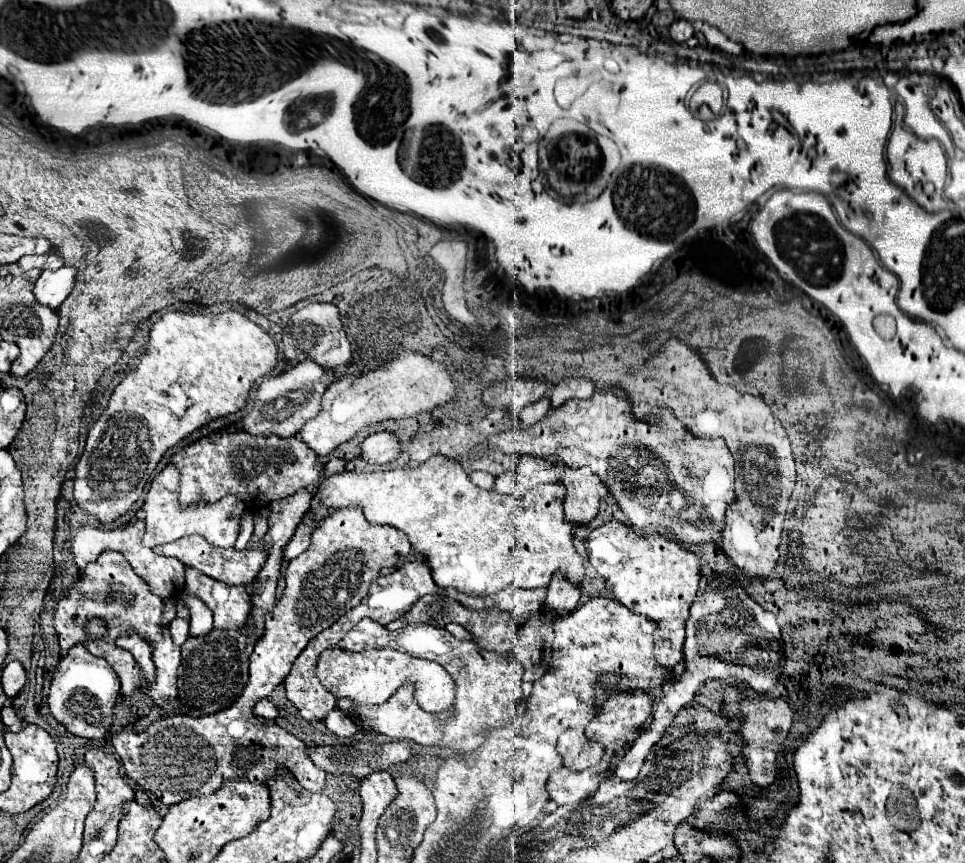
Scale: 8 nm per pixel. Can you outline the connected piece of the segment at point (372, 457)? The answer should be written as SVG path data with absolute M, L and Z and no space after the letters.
M373 433L361 443L361 455L373 465L387 465L401 455L401 439L393 433Z

